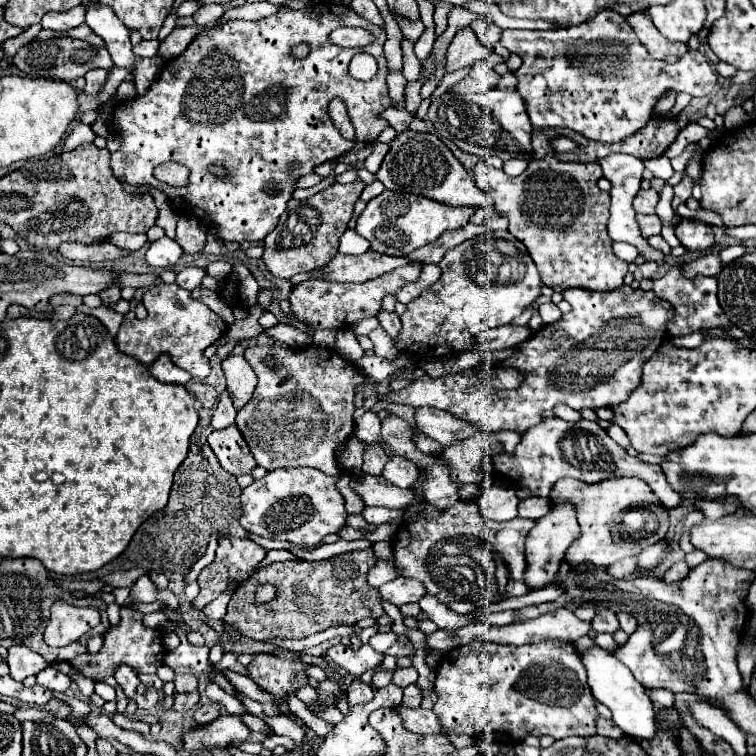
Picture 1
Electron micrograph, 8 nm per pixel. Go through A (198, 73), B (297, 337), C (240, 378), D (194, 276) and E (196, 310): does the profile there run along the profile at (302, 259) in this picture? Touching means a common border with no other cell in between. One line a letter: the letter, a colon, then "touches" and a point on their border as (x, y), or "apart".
A: touches (279, 218)
B: apart
C: apart
D: apart
E: apart

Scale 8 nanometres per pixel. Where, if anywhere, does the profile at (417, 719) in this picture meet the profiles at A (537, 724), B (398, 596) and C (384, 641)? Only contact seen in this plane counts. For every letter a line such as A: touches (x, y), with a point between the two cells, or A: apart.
A: touches (440, 721)
B: apart
C: apart

